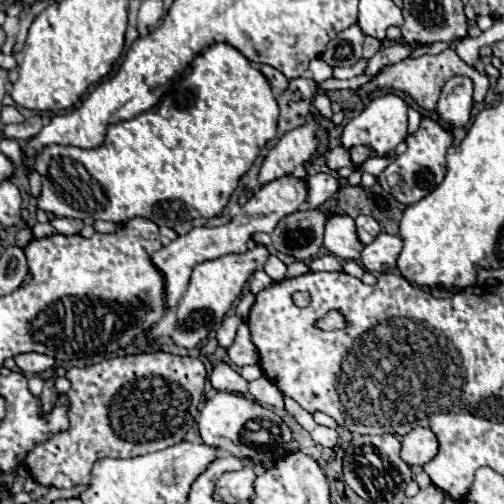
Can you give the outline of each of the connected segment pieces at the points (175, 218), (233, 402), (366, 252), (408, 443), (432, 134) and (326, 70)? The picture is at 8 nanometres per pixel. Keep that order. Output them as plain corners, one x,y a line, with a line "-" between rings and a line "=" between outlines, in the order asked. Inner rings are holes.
214,44
210,46
204,54
200,54
190,66
190,70
186,70
180,80
172,86
170,92
166,92
162,96
162,100
158,102
158,106
154,106
148,112
142,112
140,116
132,118
132,120
124,120
118,124
108,126
106,132
106,140
100,148
96,150
82,150
82,148
74,148
74,146
48,146
44,148
38,156
36,156
36,170
42,176
42,196
38,198
38,208
44,212
50,212
54,216
68,216
68,218
94,218
94,220
112,220
112,222
126,222
132,220
136,216
148,218
158,226
168,226
168,228
176,228
184,222
196,220
196,218
214,218
220,216
224,206
228,204
232,192
238,188
240,178
250,170
250,166
254,164
260,148
274,138
276,134
276,122
278,122
278,104
274,100
272,88
266,82
264,74
252,66
252,62
234,46
230,44
=
218,392
214,398
210,398
204,406
204,410
200,412
198,418
198,428
200,428
200,436
204,438
204,444
212,446
212,448
220,448
226,450
230,454
234,454
236,458
248,459
253,463
260,460
272,458
272,453
278,454
278,449
256,449
256,446
242,442
242,432
246,422
250,420
267,420
272,424
276,424
281,428
280,436
284,443
292,441
292,433
289,427
282,421
282,419
272,411
260,406
258,402
244,398
242,394
230,394
230,392
=
378,234
376,240
368,246
364,246
360,254
362,266
372,274
382,274
386,270
394,268
394,262
402,250
402,240
398,236
390,234
=
414,428
402,438
402,460
410,466
424,466
438,454
438,440
430,428
=
424,116
422,122
420,122
420,128
406,138
406,146
408,146
406,152
396,156
386,166
386,170
376,178
378,184
402,204
418,202
420,198
430,194
444,180
444,174
446,174
446,150
452,146
452,140
454,140
452,130
448,130
440,122
=
314,58
314,62
310,62
310,76
312,76
312,80
322,82
332,76
332,66
328,62
324,62
322,58

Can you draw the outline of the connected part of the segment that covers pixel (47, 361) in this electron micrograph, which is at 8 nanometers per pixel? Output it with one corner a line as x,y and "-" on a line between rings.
36,352
18,354
14,360
16,360
16,366
24,374
40,374
40,372
46,372
48,368
54,366
54,358
50,358
46,354
36,354

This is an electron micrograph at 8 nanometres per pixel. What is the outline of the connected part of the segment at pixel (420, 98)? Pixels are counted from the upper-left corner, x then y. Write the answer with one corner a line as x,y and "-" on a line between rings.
444,50
436,56
420,56
420,58
406,58
398,64
392,64
392,66
386,66
370,84
362,86
360,88
360,96
364,94
370,94
372,90
400,90
400,92
406,92
410,94
418,106
422,106
424,110
434,110
436,104
438,104
438,96
440,96
440,90
444,86
446,80
450,80
452,76
464,75
469,77
474,83
473,99
475,102
483,102
485,95
490,87
490,81
487,75
480,74
475,68
466,66
454,50

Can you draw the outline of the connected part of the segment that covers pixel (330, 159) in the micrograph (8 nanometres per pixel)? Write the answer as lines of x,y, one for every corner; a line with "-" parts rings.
342,146
332,148
328,152
328,156
326,156
326,164
328,164
328,168
332,172
336,172
342,166
348,166
350,164
350,152
348,152
348,148
342,148

